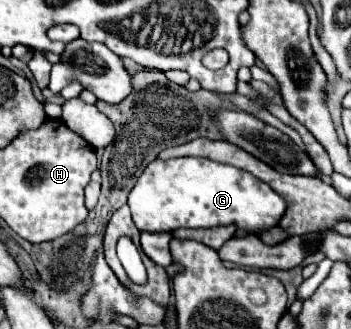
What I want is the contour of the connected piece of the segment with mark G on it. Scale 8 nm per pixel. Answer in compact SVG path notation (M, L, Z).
M171 158L147 164L129 194L129 208L135 226L149 232L223 224L237 224L249 232L259 232L275 226L287 206L265 182L245 170L205 158Z

